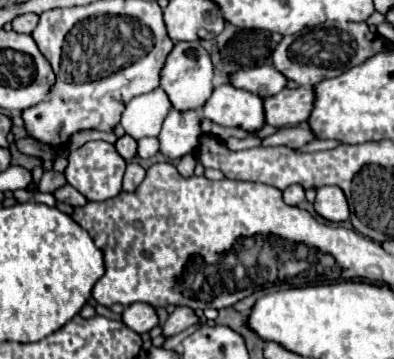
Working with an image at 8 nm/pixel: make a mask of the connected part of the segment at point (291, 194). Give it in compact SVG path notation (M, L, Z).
M292 184L292 186L288 186L286 190L284 190L284 202L286 204L292 204L292 206L296 206L296 204L302 204L304 202L304 188L300 186L300 184Z

